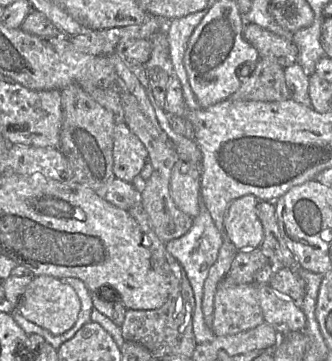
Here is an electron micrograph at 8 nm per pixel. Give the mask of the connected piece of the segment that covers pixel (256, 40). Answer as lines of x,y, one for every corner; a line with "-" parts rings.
254,23
245,24
243,36
260,57
273,57
283,69
297,62
298,49
291,37
277,35

